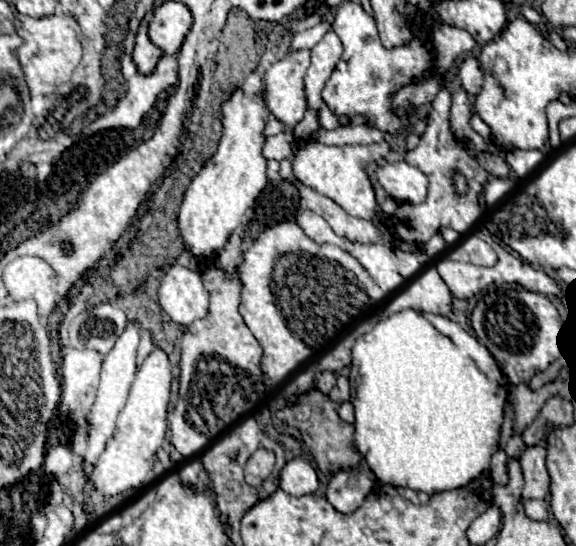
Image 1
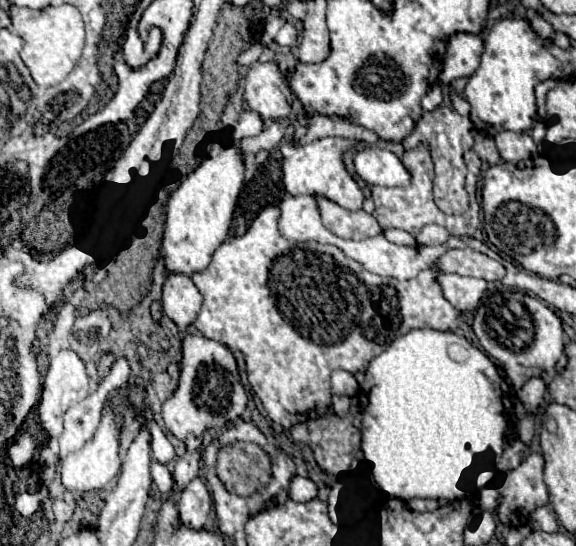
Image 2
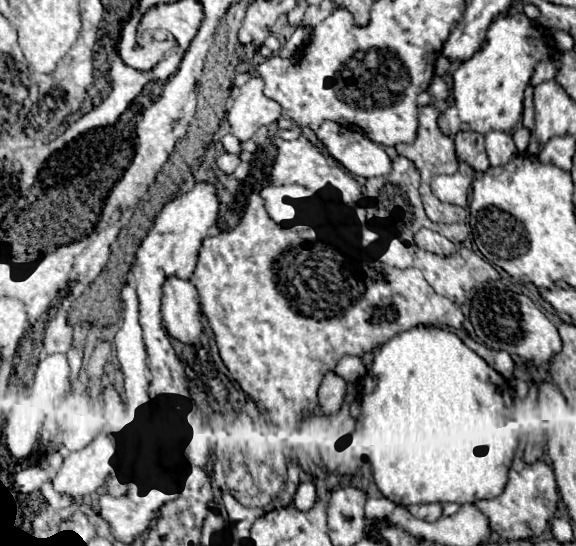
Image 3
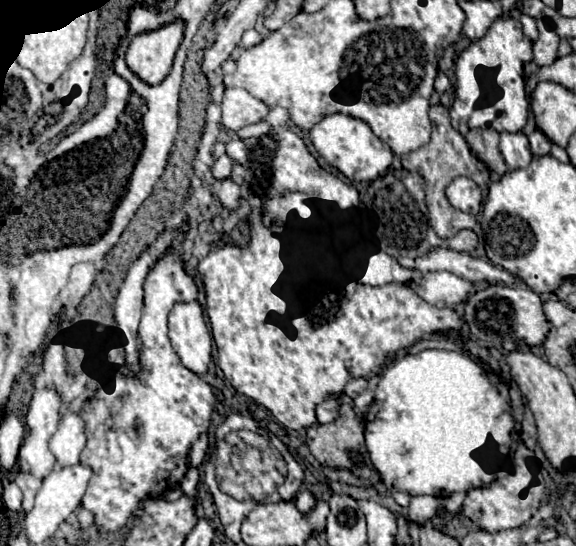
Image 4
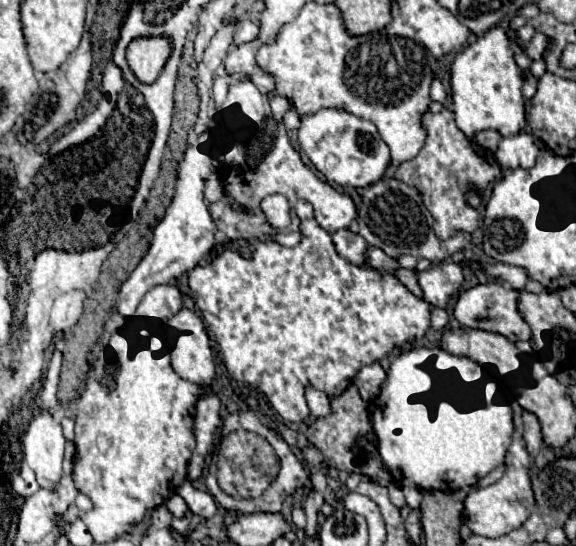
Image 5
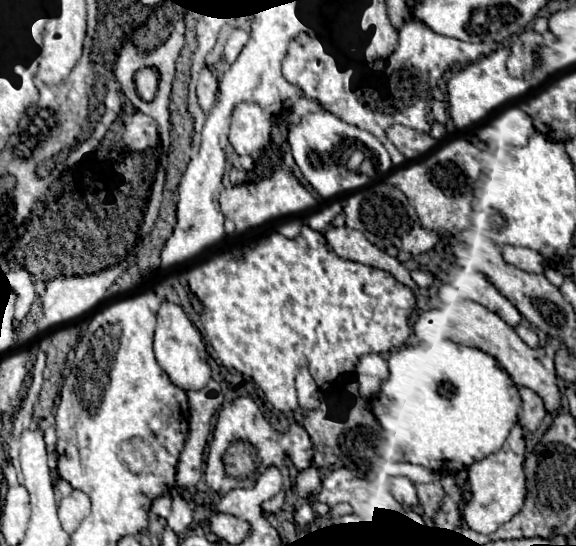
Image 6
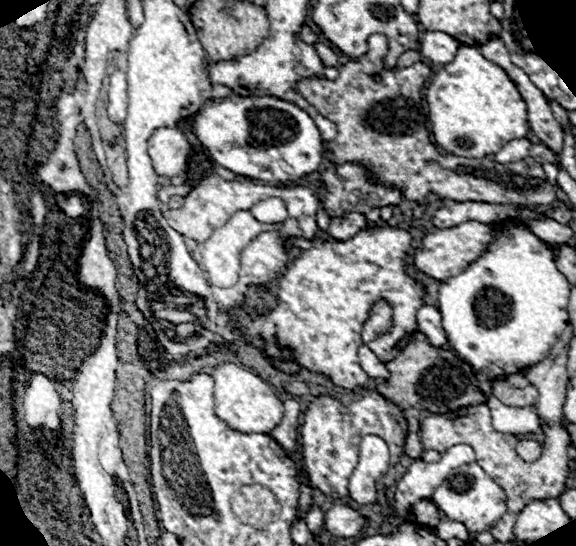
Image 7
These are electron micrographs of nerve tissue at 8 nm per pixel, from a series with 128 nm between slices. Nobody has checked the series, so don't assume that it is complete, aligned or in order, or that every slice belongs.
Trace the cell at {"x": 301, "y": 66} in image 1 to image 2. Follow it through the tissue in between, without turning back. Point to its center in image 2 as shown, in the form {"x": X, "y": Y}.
{"x": 265, "y": 93}

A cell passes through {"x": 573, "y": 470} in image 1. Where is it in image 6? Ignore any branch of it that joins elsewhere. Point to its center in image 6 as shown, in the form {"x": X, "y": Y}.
{"x": 470, "y": 324}

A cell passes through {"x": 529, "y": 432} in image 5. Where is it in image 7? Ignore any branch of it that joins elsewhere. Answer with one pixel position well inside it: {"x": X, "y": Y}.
{"x": 570, "y": 262}

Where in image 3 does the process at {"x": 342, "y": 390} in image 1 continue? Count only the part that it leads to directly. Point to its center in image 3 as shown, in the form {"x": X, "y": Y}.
{"x": 332, "y": 391}

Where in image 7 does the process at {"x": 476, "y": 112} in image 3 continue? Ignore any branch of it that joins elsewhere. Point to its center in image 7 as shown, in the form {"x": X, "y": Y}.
{"x": 361, "y": 0}

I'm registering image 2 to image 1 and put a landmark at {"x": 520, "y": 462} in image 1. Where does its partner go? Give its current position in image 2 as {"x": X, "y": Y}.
{"x": 524, "y": 467}

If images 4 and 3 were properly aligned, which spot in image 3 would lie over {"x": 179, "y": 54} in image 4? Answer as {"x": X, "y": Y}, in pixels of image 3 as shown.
{"x": 191, "y": 48}

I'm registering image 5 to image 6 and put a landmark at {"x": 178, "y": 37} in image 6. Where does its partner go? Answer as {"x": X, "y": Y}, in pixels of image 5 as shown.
{"x": 176, "y": 25}

